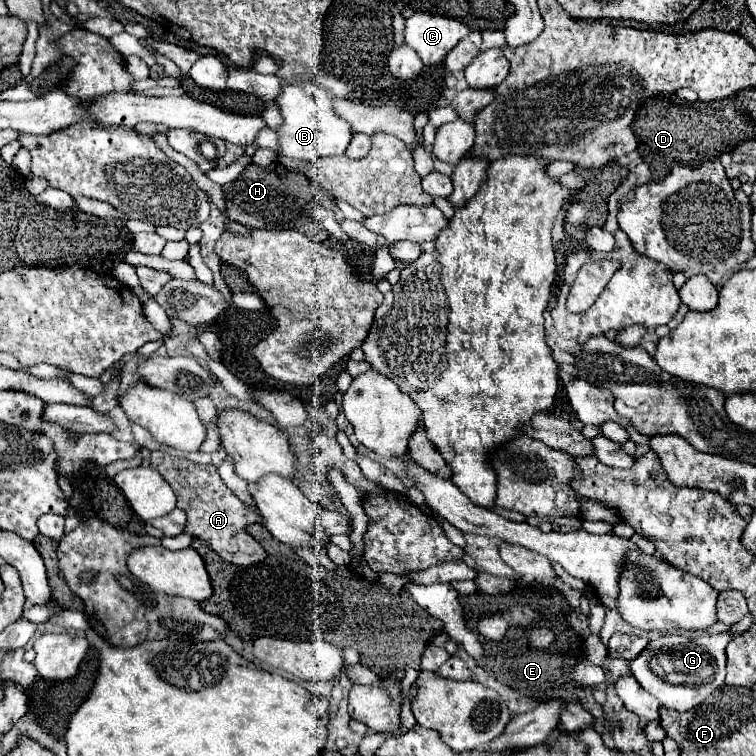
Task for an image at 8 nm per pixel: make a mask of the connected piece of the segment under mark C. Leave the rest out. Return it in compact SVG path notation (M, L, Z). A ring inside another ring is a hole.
M418 10L406 20L404 36L406 44L418 52L420 60L426 66L432 66L440 64L446 54L470 32L472 30L456 18Z

